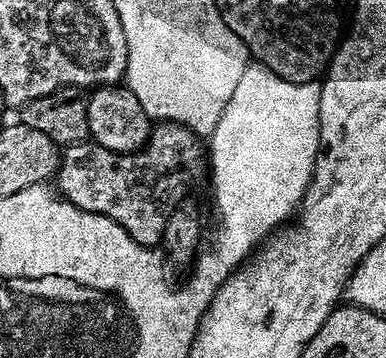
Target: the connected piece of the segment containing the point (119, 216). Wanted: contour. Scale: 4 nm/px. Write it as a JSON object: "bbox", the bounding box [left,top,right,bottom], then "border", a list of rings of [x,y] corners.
{"bbox":[53,123,205,248],"border":[[[164,123],[152,126],[147,144],[129,155],[118,155],[94,141],[72,143],[62,152],[58,172],[53,180],[58,194],[73,205],[89,213],[97,213],[117,221],[135,243],[154,248],[162,240],[169,217],[176,207],[188,198],[187,190],[205,175],[205,147],[197,136],[179,123]]]}

